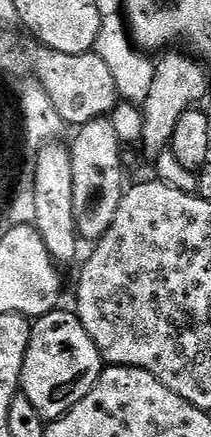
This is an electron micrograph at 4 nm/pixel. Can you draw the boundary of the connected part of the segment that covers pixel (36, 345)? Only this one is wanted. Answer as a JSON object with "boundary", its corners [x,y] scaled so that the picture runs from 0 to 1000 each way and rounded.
{"boundary":[[[303,709],[242,712],[156,737],[142,789],[104,826],[95,895],[142,908],[161,936],[199,945],[213,963],[289,959],[318,941],[351,936],[351,927],[445,890],[483,847],[464,789],[427,780],[427,762],[408,762],[355,709]]]}

